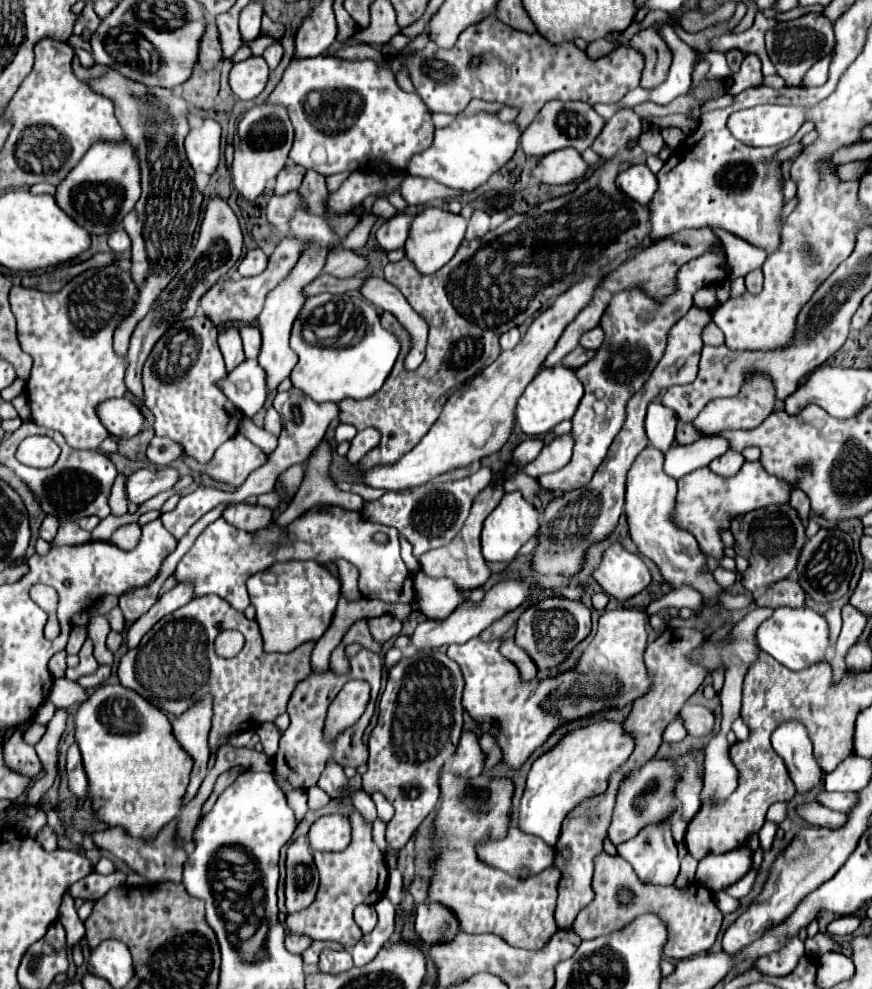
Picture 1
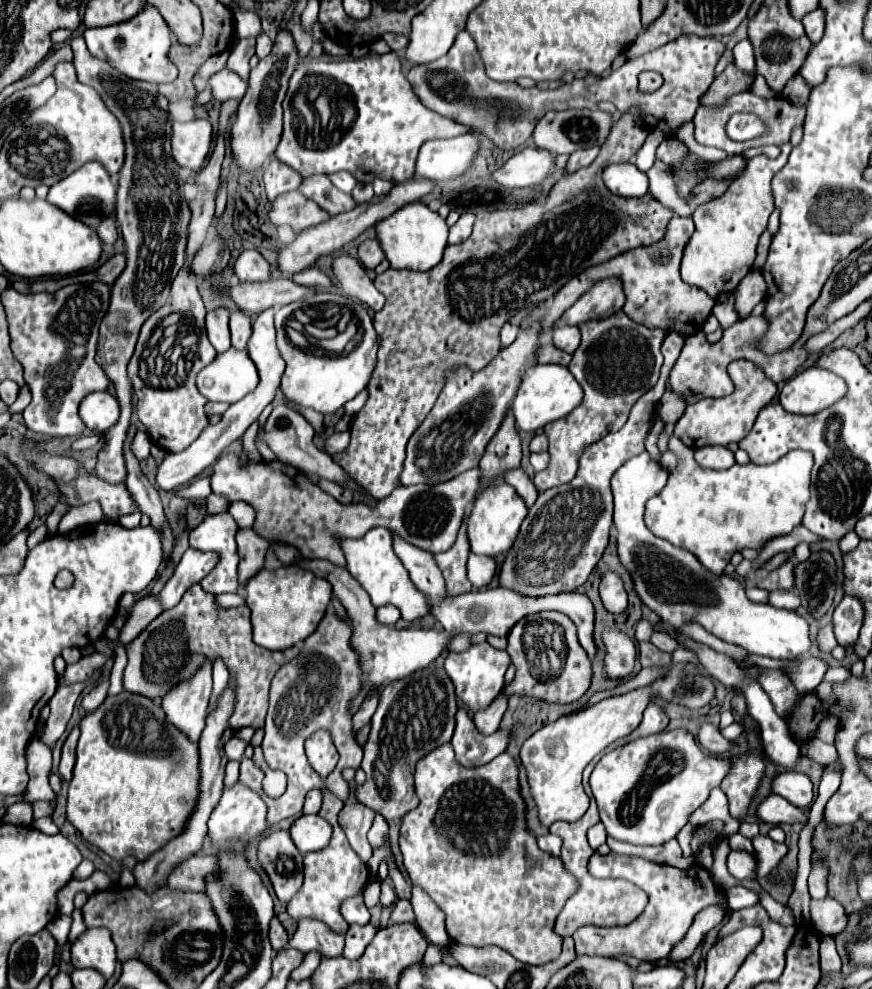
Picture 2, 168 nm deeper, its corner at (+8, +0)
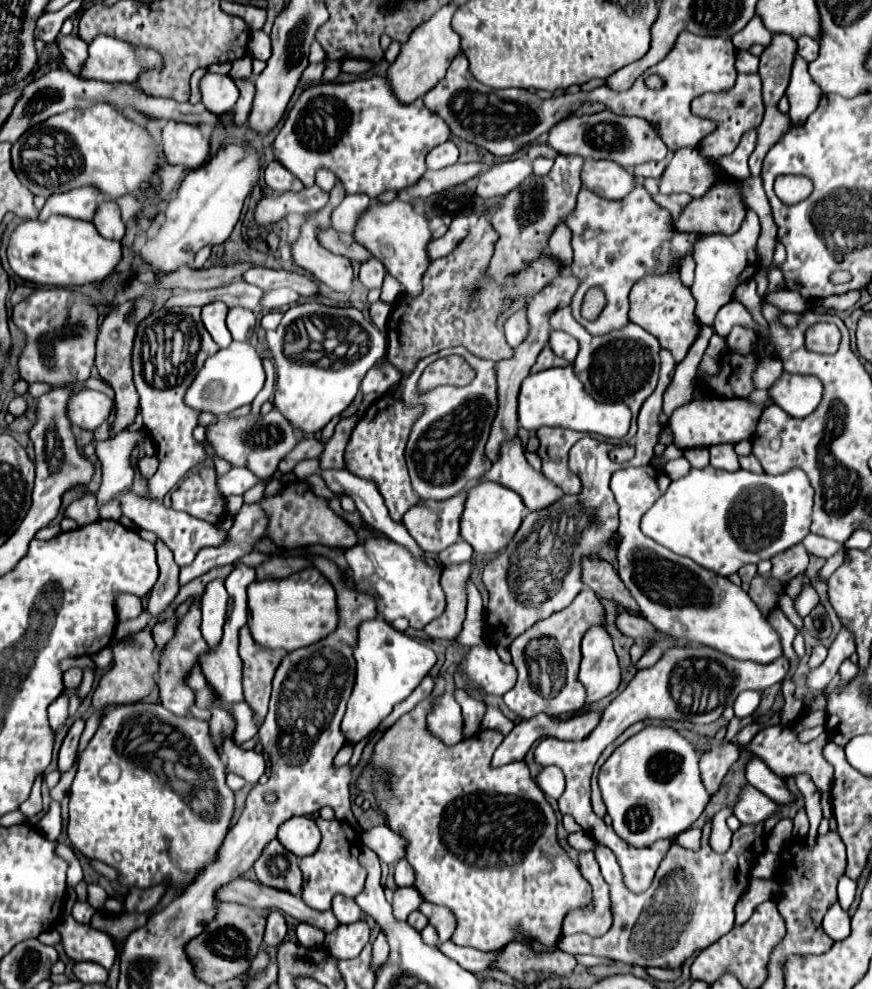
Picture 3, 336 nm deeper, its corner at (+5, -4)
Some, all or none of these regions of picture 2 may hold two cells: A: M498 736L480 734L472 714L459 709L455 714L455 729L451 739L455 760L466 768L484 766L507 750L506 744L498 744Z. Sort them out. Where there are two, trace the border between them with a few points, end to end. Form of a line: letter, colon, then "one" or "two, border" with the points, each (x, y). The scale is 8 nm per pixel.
A: one

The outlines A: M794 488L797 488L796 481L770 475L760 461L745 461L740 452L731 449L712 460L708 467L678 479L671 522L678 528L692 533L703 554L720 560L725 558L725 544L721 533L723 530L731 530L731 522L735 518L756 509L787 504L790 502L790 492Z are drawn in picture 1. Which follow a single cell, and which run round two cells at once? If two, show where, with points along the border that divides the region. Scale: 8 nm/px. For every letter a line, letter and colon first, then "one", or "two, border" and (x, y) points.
A: two, border (745, 461), (739, 470), (730, 476), (719, 475), (708, 467)

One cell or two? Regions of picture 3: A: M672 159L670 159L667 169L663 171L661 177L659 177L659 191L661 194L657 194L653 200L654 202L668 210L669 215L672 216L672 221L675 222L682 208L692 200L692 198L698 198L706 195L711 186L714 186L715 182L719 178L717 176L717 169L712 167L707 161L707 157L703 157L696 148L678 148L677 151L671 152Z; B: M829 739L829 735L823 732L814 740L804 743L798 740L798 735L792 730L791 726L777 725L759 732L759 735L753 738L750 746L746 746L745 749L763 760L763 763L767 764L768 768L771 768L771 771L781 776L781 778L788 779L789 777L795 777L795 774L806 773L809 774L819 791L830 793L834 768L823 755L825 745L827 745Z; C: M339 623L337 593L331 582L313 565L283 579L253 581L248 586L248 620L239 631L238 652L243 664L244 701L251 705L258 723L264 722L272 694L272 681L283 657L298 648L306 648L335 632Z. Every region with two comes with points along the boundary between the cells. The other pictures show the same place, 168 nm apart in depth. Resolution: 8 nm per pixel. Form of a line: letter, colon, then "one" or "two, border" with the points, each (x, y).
A: two, border (661, 193), (683, 192), (692, 197)
B: one
C: two, border (246, 624), (250, 635), (259, 644), (267, 648), (280, 648), (288, 652)

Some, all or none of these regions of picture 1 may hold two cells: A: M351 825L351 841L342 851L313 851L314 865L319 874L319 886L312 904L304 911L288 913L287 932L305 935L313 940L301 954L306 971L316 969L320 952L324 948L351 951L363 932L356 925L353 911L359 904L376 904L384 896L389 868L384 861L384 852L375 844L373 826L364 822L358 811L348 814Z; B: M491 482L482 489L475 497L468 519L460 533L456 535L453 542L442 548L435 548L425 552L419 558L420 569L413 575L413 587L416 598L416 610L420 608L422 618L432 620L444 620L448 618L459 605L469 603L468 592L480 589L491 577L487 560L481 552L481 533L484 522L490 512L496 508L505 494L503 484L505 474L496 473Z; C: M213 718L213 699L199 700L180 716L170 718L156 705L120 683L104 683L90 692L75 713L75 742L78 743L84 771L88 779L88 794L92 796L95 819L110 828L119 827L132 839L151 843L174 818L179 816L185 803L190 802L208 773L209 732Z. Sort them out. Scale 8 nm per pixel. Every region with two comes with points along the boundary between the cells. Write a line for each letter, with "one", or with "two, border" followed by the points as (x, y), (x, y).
A: two, border (313, 940), (336, 941), (343, 948)
B: two, border (420, 569), (431, 577), (446, 576), (450, 578), (466, 593)
C: two, border (170, 718), (170, 727), (174, 739), (192, 758), (189, 780), (183, 798), (185, 802)

